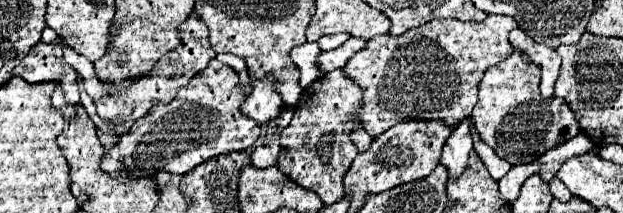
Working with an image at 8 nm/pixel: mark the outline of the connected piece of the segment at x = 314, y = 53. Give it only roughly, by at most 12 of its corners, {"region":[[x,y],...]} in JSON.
{"region":[[304,43],[292,49],[292,61],[302,73],[306,89],[318,75],[318,43]]}

